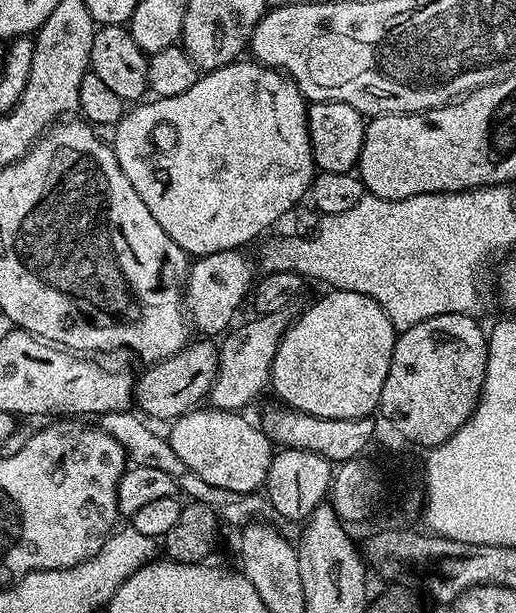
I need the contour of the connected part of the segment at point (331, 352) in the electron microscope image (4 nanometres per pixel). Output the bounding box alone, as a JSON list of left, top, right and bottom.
[270,289,398,419]

